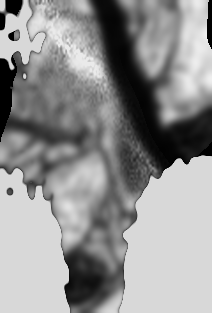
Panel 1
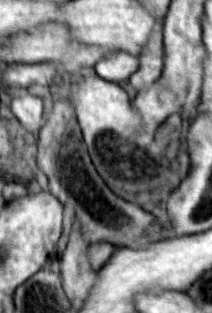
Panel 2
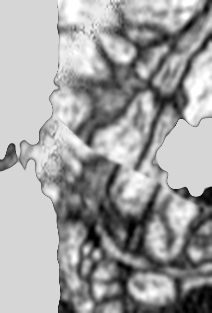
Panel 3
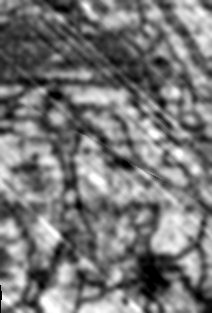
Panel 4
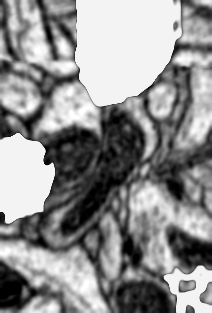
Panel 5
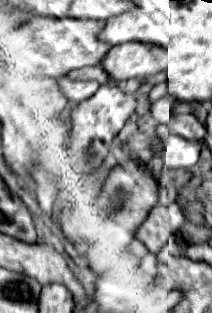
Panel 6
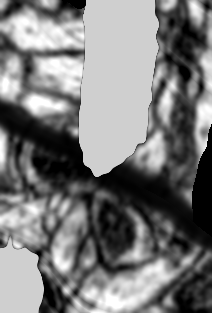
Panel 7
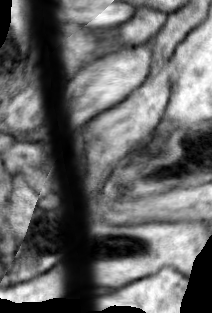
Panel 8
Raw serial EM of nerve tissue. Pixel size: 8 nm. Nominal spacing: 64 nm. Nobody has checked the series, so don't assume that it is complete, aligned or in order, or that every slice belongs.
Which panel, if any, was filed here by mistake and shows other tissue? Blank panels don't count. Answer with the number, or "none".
4

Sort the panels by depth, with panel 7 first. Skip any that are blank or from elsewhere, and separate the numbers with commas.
7, 5, 2, 1, 6, 8, 3

